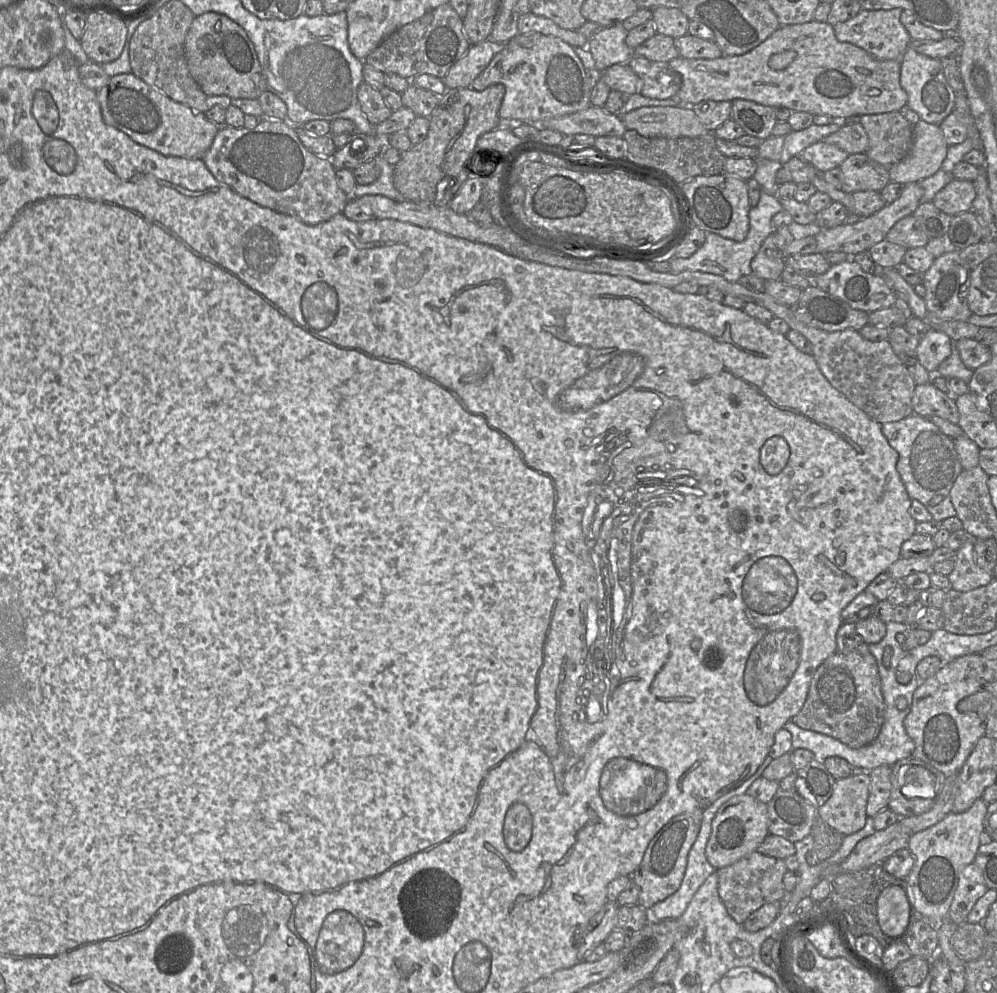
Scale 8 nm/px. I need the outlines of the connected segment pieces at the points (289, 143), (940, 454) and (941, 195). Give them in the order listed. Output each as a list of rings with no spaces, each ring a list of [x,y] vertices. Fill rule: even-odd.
[[[262,118],[254,128],[220,126],[210,148],[201,159],[218,181],[237,194],[260,206],[295,217],[308,225],[323,223],[343,213],[351,199],[338,186],[336,169],[331,159],[308,151],[299,139],[296,127],[286,120]]]
[[[914,413],[899,421],[882,423],[881,430],[889,445],[898,452],[896,469],[909,497],[921,502],[934,520],[942,522],[956,516],[950,491],[963,468],[955,450],[954,439],[945,435],[929,418]],[[937,495],[943,499],[939,504],[932,505],[930,500]]]
[[[952,179],[935,194],[931,202],[940,211],[955,216],[971,211],[975,197],[976,191],[972,181]]]

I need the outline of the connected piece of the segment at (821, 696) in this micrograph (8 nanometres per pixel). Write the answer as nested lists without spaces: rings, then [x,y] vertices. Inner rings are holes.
[[[865,642],[853,652],[835,652],[816,669],[805,703],[791,719],[802,729],[831,736],[854,749],[872,743],[884,720],[881,677],[877,661]]]

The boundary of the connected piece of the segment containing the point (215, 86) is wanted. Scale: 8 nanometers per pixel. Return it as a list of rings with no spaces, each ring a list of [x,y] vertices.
[[[206,12],[196,16],[185,38],[185,56],[191,76],[208,95],[258,99],[268,89],[252,41],[246,31],[226,15]]]

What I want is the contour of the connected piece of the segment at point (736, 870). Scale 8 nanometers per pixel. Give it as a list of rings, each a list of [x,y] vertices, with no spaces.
[[[754,851],[729,866],[716,869],[719,897],[729,915],[742,924],[750,914],[763,905],[781,901],[785,897],[787,891],[783,877],[787,871],[783,859]]]

